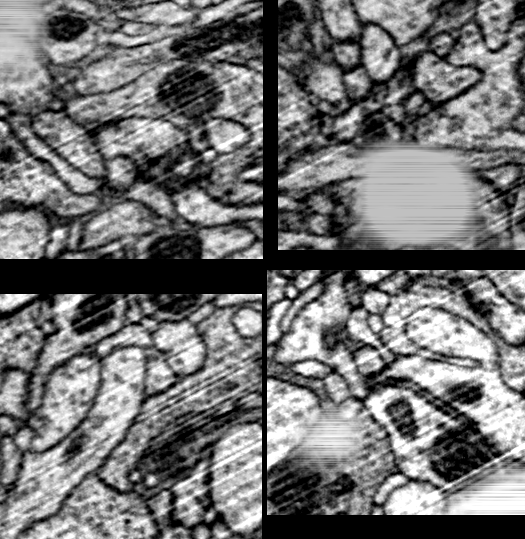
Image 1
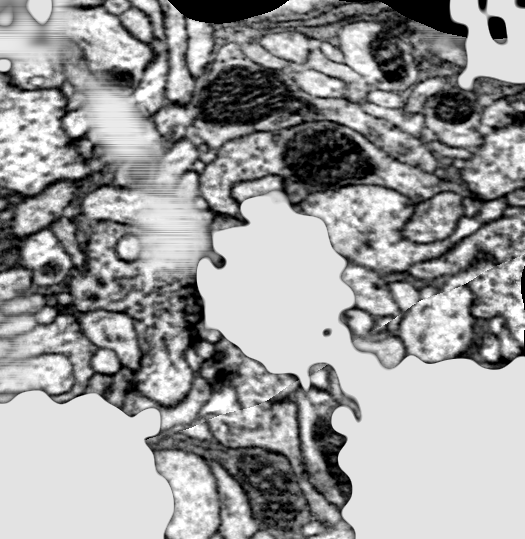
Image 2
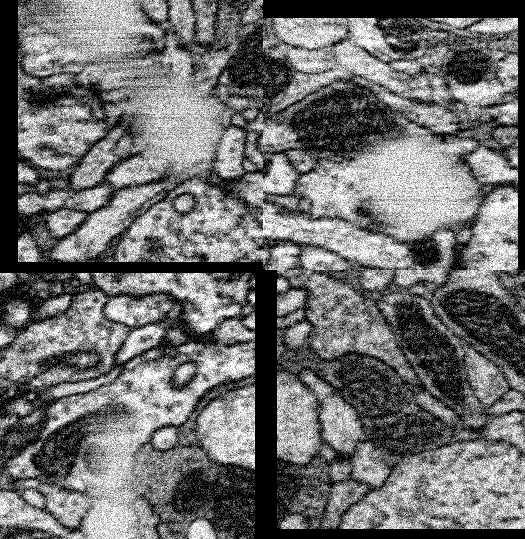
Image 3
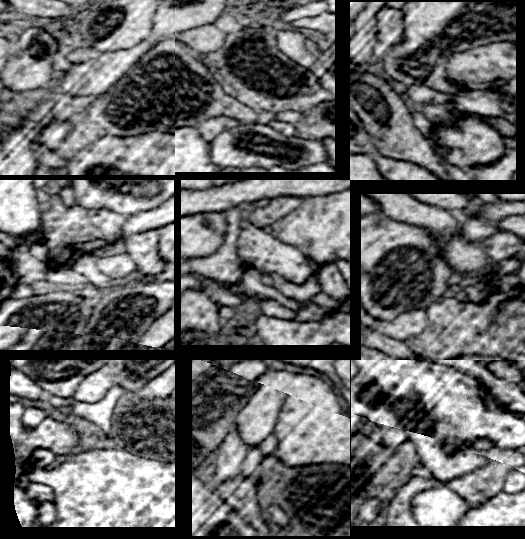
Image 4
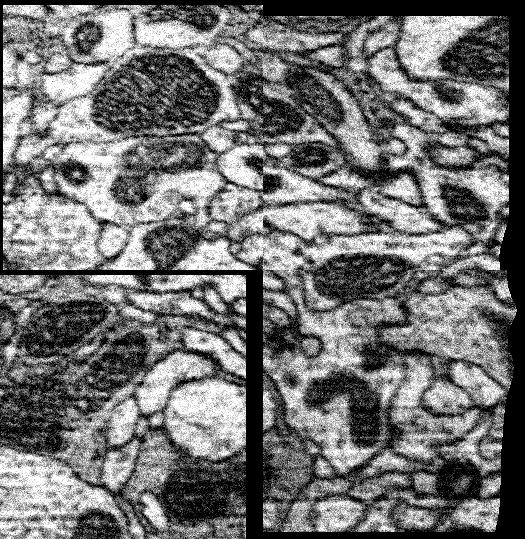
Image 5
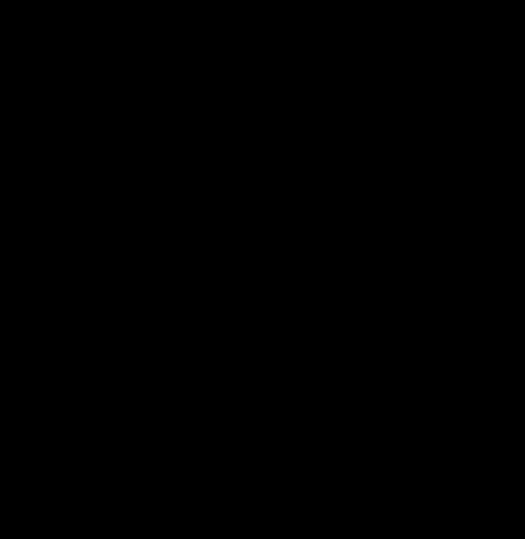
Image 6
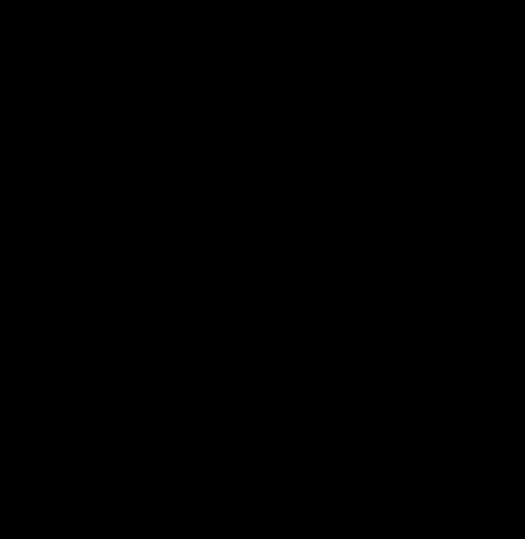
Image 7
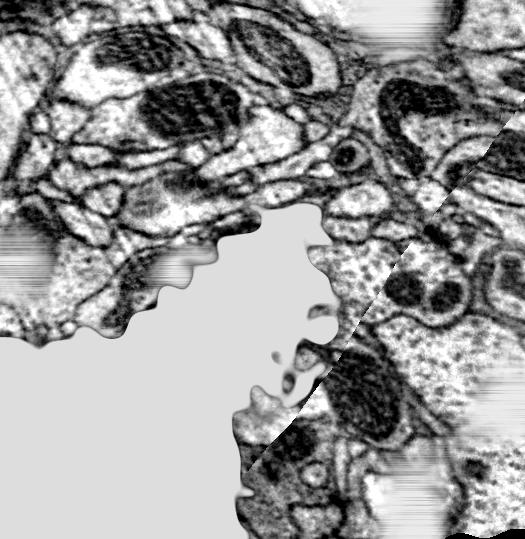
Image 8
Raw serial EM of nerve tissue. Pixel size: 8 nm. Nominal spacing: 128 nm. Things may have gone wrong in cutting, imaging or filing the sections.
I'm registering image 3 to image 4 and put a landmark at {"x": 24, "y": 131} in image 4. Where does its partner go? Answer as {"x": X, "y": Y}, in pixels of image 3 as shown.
{"x": 492, "y": 156}

